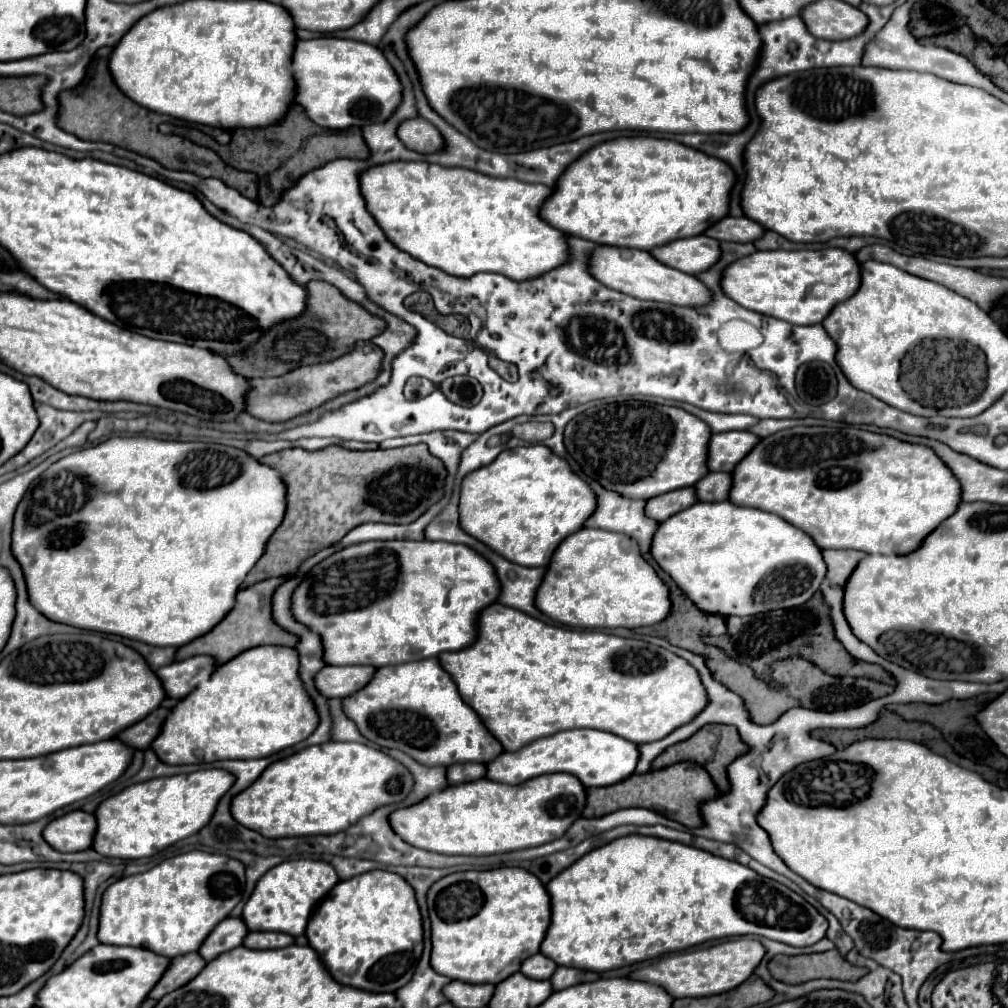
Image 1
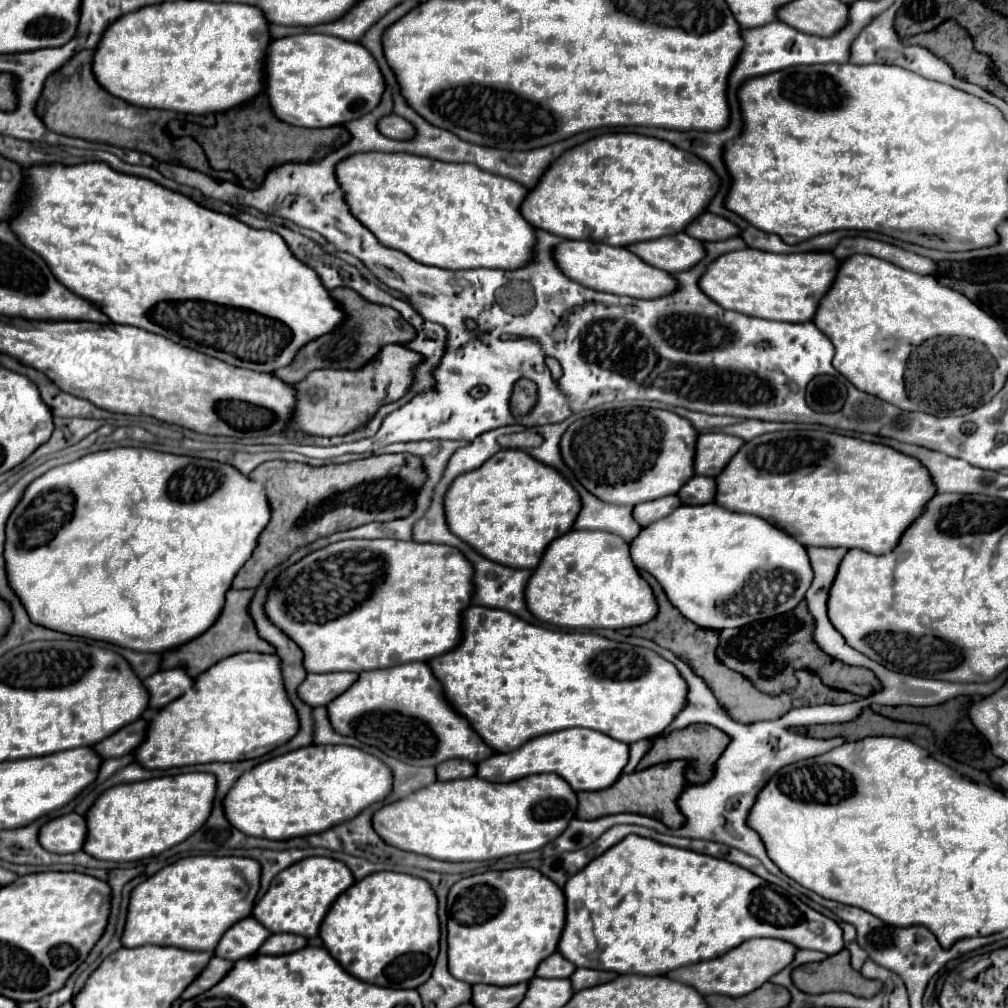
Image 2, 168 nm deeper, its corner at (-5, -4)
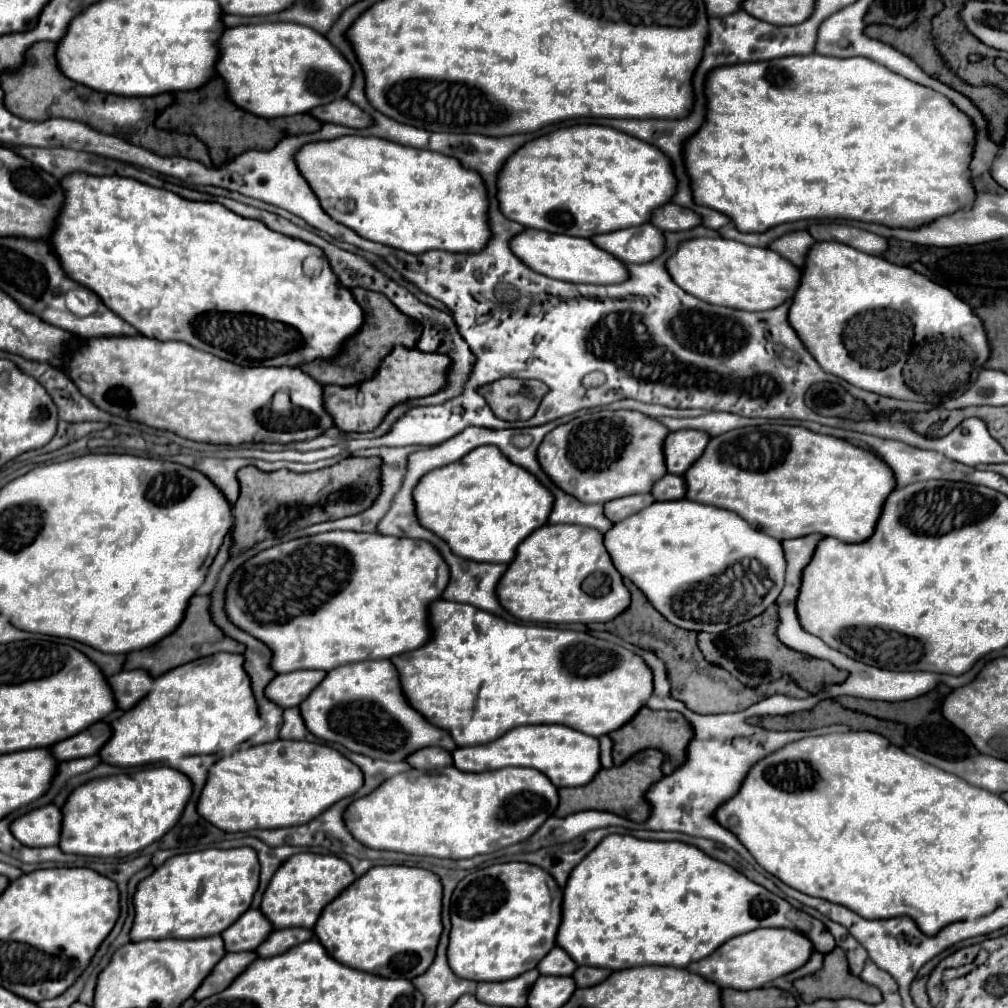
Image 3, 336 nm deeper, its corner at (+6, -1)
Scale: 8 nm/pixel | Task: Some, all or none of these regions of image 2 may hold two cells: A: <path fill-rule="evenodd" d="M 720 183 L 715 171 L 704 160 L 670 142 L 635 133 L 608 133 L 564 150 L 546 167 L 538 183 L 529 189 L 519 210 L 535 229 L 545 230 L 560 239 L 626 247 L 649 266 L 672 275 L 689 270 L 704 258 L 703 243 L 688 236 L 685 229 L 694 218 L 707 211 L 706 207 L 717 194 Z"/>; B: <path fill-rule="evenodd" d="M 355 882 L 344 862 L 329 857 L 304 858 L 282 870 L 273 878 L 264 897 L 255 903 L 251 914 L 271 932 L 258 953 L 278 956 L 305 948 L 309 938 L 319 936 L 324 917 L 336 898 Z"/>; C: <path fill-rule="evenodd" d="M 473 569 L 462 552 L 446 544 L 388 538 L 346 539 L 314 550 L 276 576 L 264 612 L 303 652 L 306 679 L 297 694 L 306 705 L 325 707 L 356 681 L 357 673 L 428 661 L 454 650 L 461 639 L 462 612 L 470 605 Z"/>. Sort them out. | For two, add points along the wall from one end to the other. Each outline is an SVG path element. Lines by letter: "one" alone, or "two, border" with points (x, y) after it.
A: two, border (684, 232), (681, 231), (668, 236), (636, 241), (624, 246)
B: two, border (271, 933), (297, 933), (308, 939)
C: two, border (307, 673), (353, 670), (356, 673)

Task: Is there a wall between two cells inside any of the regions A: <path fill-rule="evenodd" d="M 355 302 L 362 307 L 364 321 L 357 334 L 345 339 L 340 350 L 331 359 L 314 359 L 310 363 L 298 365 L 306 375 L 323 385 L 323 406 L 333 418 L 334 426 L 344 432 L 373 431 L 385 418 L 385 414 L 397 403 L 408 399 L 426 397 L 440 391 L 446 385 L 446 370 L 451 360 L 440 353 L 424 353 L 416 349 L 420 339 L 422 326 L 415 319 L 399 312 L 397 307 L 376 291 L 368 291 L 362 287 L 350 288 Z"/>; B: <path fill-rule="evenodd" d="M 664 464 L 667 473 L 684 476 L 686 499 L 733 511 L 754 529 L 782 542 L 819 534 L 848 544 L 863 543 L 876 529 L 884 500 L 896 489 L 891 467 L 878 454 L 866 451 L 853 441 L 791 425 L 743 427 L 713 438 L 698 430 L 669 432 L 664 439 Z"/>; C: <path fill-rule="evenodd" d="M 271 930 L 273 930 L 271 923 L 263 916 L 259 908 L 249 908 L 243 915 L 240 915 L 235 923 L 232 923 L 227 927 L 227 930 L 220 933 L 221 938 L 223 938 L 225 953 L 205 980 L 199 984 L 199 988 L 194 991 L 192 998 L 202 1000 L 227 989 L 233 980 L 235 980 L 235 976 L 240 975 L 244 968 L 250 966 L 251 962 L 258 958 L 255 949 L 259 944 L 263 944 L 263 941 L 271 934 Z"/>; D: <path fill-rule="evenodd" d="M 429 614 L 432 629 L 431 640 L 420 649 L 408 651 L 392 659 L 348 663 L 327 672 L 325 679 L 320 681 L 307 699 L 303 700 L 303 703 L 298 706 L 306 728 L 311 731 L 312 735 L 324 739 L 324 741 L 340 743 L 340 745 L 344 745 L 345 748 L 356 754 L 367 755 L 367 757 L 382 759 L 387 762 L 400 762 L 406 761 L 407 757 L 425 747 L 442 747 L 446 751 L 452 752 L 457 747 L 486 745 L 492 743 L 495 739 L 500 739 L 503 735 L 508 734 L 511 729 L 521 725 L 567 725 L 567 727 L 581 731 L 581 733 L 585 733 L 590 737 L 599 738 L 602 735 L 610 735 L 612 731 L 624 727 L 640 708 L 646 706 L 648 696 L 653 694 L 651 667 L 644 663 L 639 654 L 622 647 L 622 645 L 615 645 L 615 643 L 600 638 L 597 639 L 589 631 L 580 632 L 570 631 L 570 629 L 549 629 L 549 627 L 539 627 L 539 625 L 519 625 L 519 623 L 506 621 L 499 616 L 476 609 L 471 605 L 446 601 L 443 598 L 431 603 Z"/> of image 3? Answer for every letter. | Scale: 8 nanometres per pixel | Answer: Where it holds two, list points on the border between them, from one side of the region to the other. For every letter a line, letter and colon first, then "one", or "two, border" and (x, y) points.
A: two, border (415, 348), (394, 345), (384, 355), (375, 371), (369, 377), (356, 384), (323, 385)
B: two, border (712, 438), (698, 457), (684, 475)
C: two, border (225, 952), (249, 950), (254, 952)
D: two, border (389, 660), (398, 671), (400, 684), (408, 702), (430, 723), (444, 728), (457, 746)

